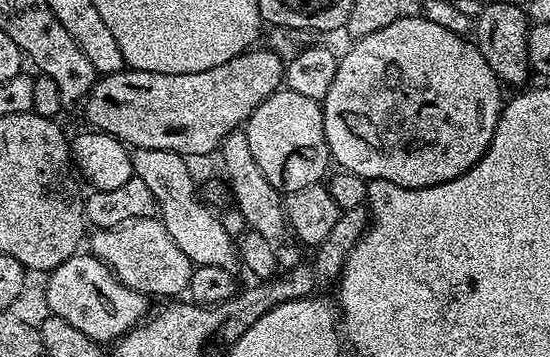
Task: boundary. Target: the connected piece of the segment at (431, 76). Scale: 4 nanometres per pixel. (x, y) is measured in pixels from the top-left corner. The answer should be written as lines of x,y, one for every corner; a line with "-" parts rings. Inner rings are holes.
404,16
393,24
389,24
389,28
381,28
381,32
369,32
369,36
354,39
350,45
347,55
344,53
340,57
337,76
321,103
323,123
325,124
325,140
334,165
340,171
356,174
357,177
368,180
393,181
398,188
405,190
420,190
426,186
436,186
461,176
469,168
473,168
473,164
477,164
481,160
481,156
485,156
485,152
493,140
493,132
497,128
497,120
499,119
501,83
496,78
493,68
489,68
489,64
485,64
485,56
481,56
474,41
468,40
462,34
455,34
448,28
443,28
422,16
416,16
416,18

